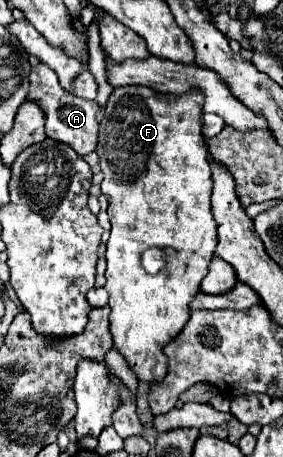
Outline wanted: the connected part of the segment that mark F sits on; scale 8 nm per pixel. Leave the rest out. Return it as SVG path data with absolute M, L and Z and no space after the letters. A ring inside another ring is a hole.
M116 87L108 99L108 105L104 109L104 119L100 121L100 141L98 141L98 157L100 157L100 169L104 173L104 181L102 181L102 193L108 199L108 215L110 215L110 223L112 223L112 235L106 243L106 261L108 261L108 269L106 269L106 291L110 293L110 333L114 339L114 347L120 351L120 355L128 361L128 367L132 369L132 373L136 375L138 381L144 381L146 385L158 385L166 373L168 373L168 357L164 355L164 345L170 343L172 339L178 337L178 333L186 327L188 319L190 319L190 303L194 301L194 297L200 291L200 283L206 277L210 259L214 257L214 249L216 249L216 221L210 213L210 189L212 189L212 179L210 179L210 165L206 161L206 143L204 143L204 135L202 135L202 97L166 97L160 95L156 91L152 91L150 87ZM150 247L158 247L164 251L164 259L166 265L162 271L158 271L156 275L150 275L144 271L142 267L142 253Z

